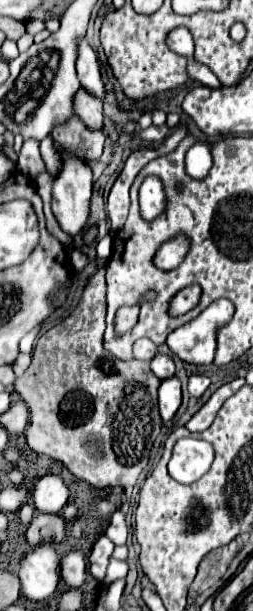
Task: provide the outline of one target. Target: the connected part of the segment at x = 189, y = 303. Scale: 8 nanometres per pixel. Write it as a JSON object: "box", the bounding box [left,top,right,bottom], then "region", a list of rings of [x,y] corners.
{"box":[169,284,201,316],"region":[[[189,284],[177,292],[169,304],[169,314],[171,316],[181,316],[187,314],[191,308],[195,308],[201,300],[201,286],[199,284]]]}

